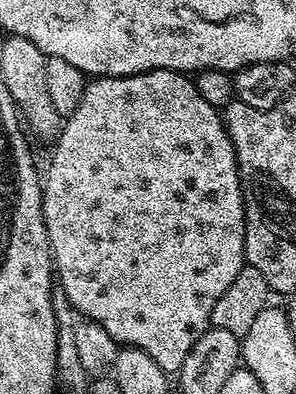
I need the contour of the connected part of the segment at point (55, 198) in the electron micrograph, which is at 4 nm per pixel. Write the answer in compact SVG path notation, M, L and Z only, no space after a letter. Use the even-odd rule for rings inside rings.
M145 70L142 74L91 77L84 88L80 104L65 119L64 125L53 143L53 145L55 144L54 155L50 158L50 167L44 170L42 184L42 218L46 221L50 252L54 255L54 268L57 281L60 283L61 293L62 290L66 293L67 300L82 313L83 317L97 321L108 332L108 336L115 338L123 347L148 352L148 356L152 356L152 360L156 360L156 364L160 364L160 368L168 376L177 375L178 369L184 364L184 360L188 356L188 352L192 352L195 337L211 329L210 317L212 316L212 308L216 308L216 300L220 300L220 296L224 296L224 288L228 288L228 284L232 284L232 280L236 280L236 276L242 271L246 262L246 201L242 195L242 177L238 174L238 161L236 160L234 145L226 131L226 123L219 107L208 104L208 100L204 100L204 96L200 96L197 85L191 79L189 82L186 78L189 77L177 70Z

